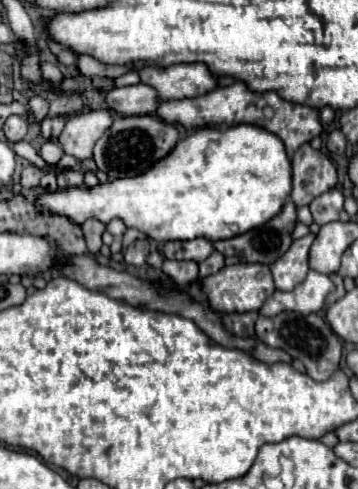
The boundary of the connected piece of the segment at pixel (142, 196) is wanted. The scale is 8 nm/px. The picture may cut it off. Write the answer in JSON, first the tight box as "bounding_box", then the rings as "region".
{"bounding_box":[34,124,290,242],"region":[[[240,124],[230,126],[228,130],[196,130],[194,134],[180,140],[166,158],[158,160],[138,176],[100,182],[92,188],[82,186],[46,192],[36,196],[34,206],[50,216],[68,216],[76,224],[84,224],[90,218],[108,224],[110,220],[120,218],[128,228],[136,228],[156,242],[194,238],[206,238],[210,242],[216,242],[244,234],[260,224],[266,224],[272,216],[276,216],[276,212],[280,212],[284,200],[290,194],[290,184],[290,160],[286,156],[282,140],[272,132],[264,132],[264,128]]]}

